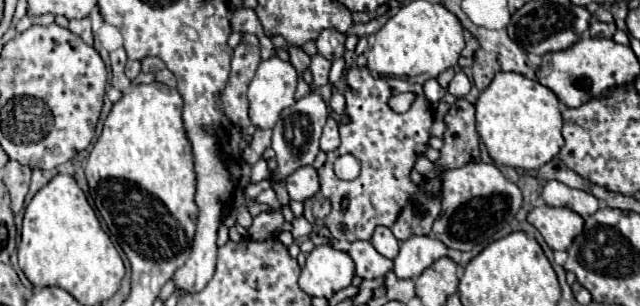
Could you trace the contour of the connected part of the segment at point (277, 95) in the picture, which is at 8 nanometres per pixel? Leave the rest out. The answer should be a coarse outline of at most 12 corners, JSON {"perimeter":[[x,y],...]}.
{"perimeter":[[263,61],[249,83],[249,119],[273,129],[295,103],[297,71]]}

